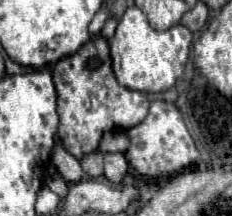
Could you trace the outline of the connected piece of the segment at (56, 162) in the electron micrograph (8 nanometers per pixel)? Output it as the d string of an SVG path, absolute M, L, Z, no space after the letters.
M57 140L57 146L53 150L53 166L61 172L61 176L71 184L71 182L79 182L83 178L83 170L81 170L81 164L77 158L73 158L65 148L61 148L59 140Z

